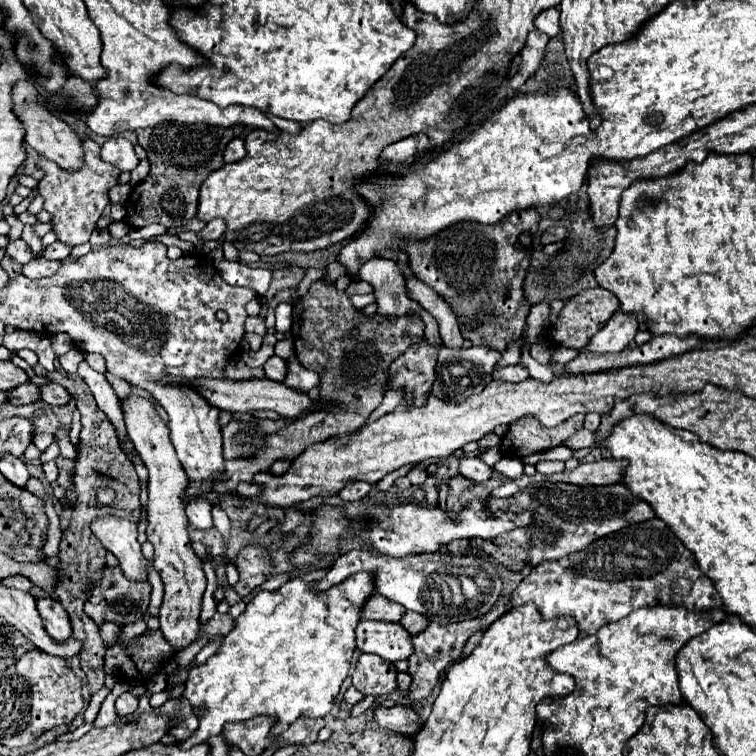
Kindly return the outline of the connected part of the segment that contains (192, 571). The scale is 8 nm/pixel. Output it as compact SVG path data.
M130 392L122 400L124 424L136 452L148 468L148 530L146 536L154 544L154 568L164 582L164 600L160 606L160 632L170 640L170 646L184 650L198 638L200 628L200 604L206 590L206 576L202 572L202 560L194 554L184 514L184 490L188 486L188 476L174 452L170 442L168 426L160 420L148 398Z

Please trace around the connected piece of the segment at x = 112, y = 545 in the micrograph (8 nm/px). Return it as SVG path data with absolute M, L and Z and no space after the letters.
M102 516L90 522L90 530L102 546L118 558L126 578L146 580L146 560L140 552L140 542L136 540L134 522L116 516Z

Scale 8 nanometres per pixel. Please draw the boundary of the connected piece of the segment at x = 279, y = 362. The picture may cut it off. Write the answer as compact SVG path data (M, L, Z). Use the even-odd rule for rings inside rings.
M272 356L266 364L264 364L264 372L266 372L266 378L274 380L274 382L282 382L286 378L286 360L284 358L278 358L278 356Z

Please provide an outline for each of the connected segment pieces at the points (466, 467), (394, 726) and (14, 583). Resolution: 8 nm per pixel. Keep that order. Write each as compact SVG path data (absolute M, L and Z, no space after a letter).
M472 456L472 458L462 458L460 460L460 476L470 478L474 482L486 482L492 476L492 468L486 466L480 458Z
M392 706L392 708L374 708L374 722L380 724L380 728L388 732L398 732L404 736L416 736L422 728L422 720L410 706Z
M20 575L5 578L1 581L1 583L4 586L13 587L23 591L29 591L33 586L33 584L27 578Z

